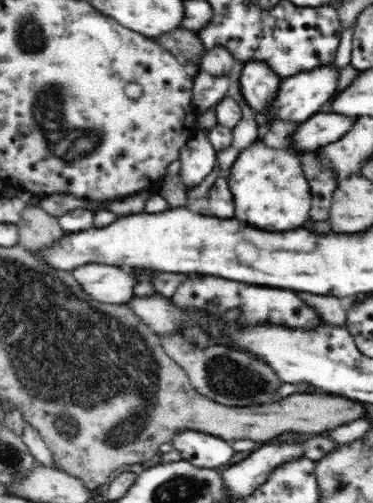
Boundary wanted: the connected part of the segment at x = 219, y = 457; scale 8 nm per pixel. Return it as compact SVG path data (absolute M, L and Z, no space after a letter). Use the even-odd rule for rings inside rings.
M179 430L169 442L181 454L184 462L199 468L219 468L228 464L235 454L225 439L197 430Z

